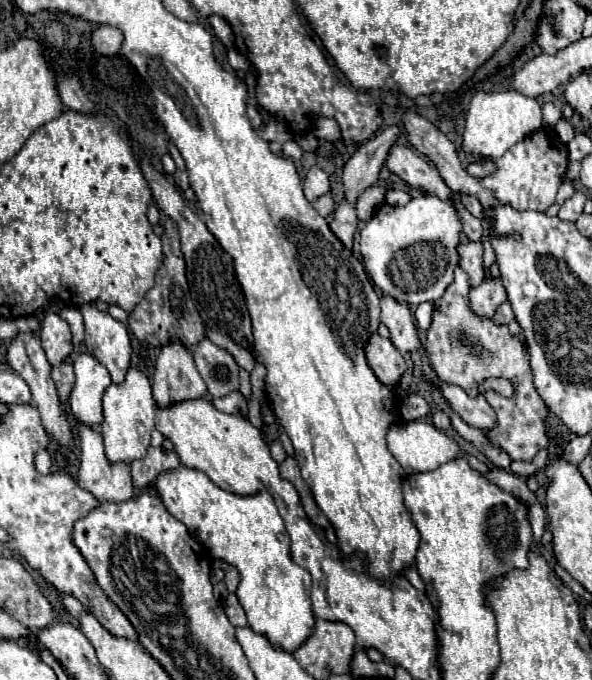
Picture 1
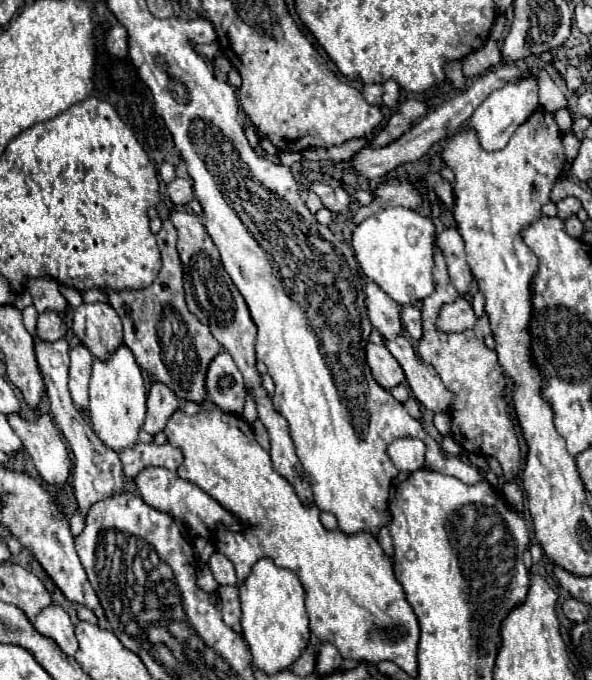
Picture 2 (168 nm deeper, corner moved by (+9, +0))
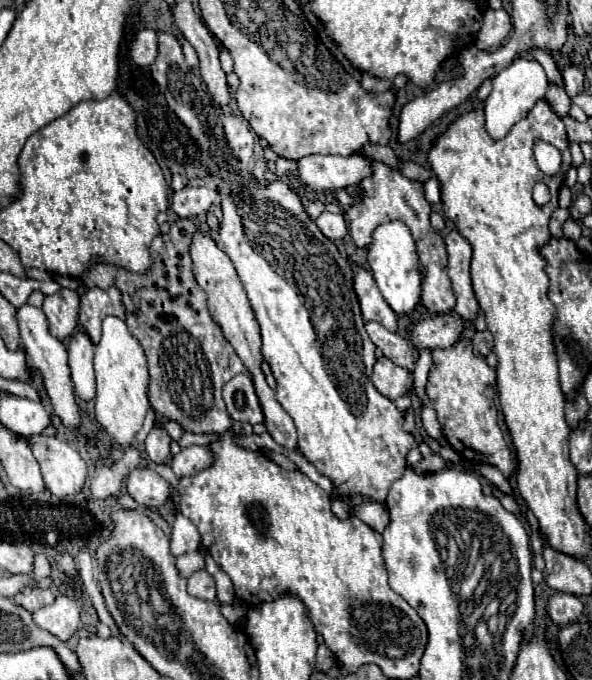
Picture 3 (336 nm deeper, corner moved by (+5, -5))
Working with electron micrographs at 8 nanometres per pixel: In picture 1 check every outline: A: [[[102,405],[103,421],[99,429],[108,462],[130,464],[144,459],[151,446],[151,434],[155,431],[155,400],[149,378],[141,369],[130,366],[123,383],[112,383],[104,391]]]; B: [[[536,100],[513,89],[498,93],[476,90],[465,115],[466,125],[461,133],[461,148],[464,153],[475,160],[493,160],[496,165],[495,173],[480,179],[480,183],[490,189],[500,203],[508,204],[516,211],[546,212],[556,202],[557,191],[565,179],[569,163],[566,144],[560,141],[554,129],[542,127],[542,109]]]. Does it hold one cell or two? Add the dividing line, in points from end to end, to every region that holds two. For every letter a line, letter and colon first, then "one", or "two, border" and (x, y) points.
A: one
B: two, border (542, 127), (516, 142), (501, 156), (492, 159)

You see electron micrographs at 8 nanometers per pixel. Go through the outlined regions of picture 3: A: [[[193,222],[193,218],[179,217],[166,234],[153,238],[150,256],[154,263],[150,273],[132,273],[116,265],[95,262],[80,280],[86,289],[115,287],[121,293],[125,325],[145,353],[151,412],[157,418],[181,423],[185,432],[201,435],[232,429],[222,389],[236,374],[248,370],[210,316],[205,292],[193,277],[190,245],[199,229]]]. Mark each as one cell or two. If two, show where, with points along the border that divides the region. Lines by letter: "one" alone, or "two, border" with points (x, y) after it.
A: one

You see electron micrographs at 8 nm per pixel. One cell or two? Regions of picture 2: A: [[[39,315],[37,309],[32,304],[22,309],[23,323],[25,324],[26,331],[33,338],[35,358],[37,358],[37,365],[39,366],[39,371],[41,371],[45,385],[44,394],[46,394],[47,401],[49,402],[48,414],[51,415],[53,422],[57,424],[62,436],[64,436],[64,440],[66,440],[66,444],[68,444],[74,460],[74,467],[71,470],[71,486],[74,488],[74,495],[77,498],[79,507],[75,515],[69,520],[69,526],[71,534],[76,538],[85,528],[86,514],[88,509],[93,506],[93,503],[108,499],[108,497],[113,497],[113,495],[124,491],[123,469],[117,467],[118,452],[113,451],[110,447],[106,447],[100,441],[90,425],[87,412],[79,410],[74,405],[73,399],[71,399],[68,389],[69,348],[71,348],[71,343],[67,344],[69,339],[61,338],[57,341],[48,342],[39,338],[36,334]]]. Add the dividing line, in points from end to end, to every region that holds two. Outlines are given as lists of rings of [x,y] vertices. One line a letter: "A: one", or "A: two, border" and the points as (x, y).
A: one

